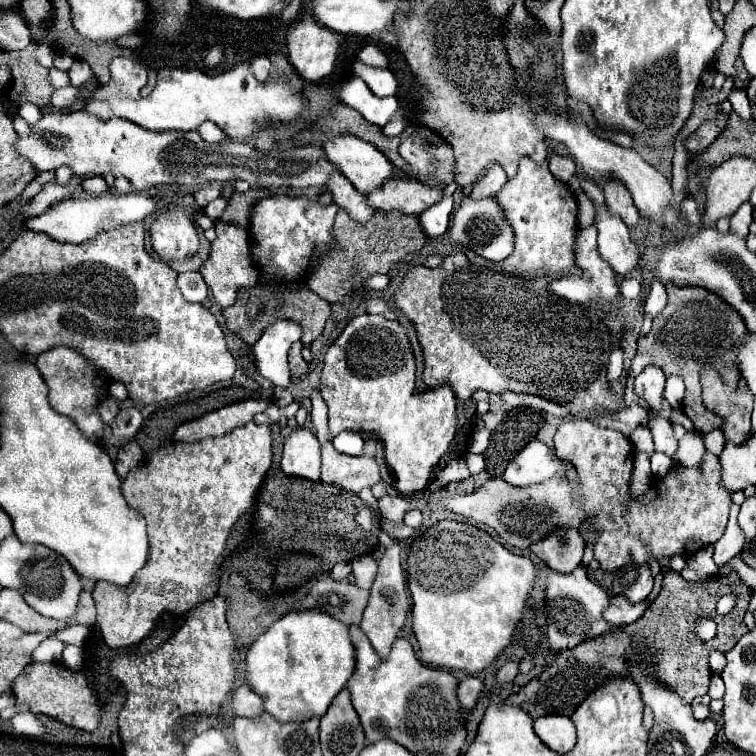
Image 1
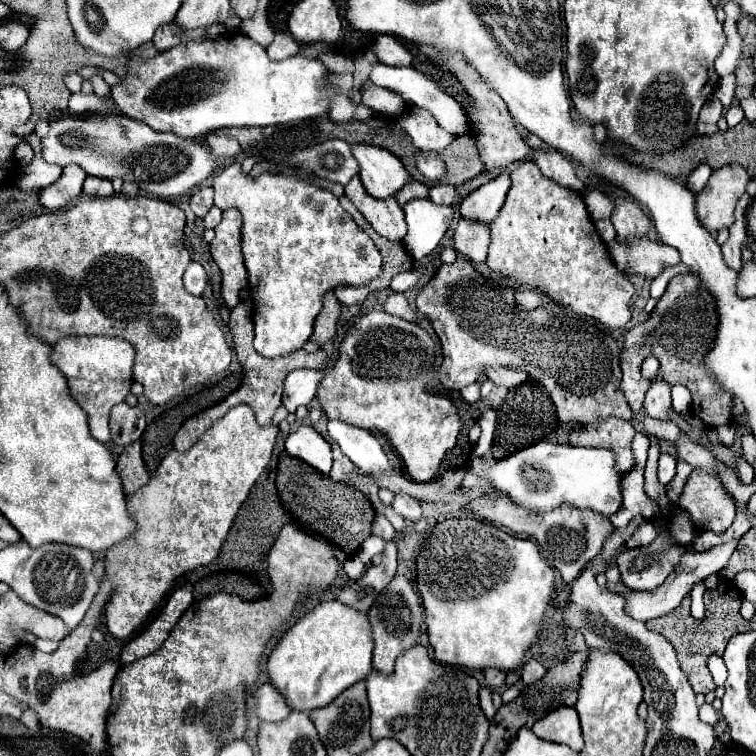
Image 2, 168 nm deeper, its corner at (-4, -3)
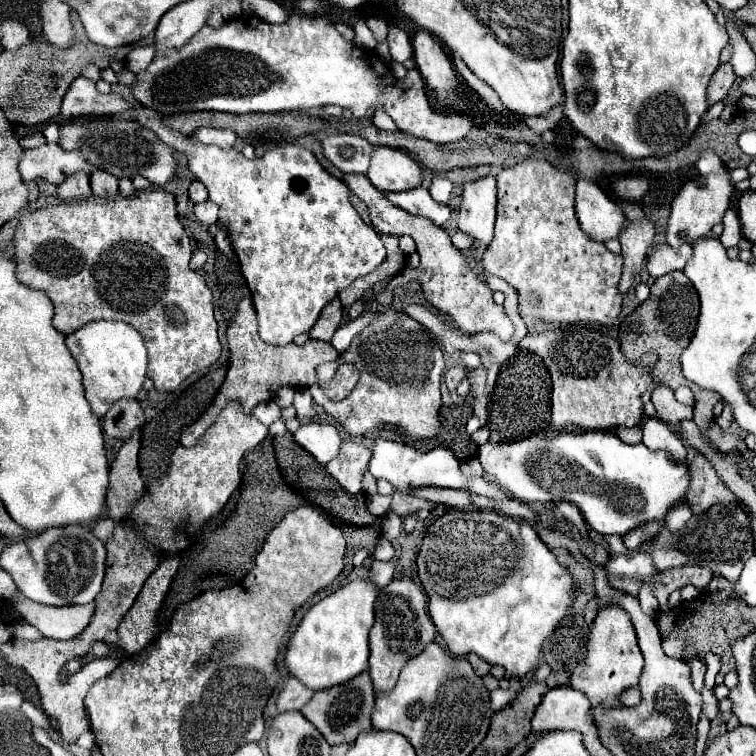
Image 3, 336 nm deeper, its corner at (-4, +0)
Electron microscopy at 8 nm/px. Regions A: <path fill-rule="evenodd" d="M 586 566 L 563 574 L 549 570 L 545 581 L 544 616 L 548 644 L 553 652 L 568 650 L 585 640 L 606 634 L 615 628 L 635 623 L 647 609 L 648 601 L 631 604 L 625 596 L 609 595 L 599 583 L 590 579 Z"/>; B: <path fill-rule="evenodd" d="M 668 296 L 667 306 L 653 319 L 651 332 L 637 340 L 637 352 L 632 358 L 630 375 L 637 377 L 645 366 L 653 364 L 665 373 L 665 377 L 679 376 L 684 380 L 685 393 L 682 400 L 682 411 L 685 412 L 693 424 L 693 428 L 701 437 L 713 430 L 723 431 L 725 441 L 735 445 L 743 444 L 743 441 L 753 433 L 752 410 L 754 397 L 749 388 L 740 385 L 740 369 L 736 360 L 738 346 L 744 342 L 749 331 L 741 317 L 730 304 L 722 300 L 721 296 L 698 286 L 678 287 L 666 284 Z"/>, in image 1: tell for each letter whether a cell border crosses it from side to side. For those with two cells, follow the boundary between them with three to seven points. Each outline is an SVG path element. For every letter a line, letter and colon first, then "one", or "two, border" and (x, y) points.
A: two, border (611, 596), (602, 610), (601, 616), (615, 627)
B: two, border (739, 385), (729, 386), (709, 364), (699, 373), (702, 404), (719, 418), (720, 429)

